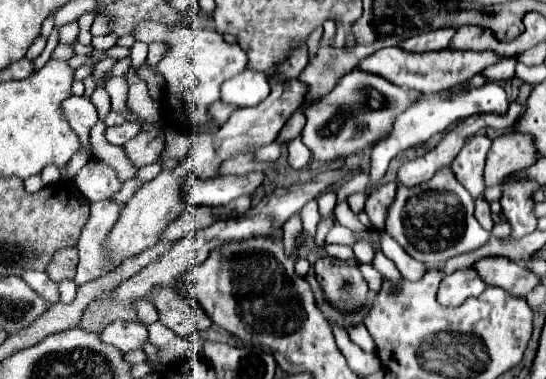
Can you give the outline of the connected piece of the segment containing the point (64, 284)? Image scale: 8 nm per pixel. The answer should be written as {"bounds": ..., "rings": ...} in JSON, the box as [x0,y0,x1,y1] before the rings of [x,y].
{"bounds":[58,280,76,302],"rings":[[[62,280],[58,282],[58,290],[60,290],[60,300],[62,302],[72,302],[76,296],[76,284],[74,280]]]}

